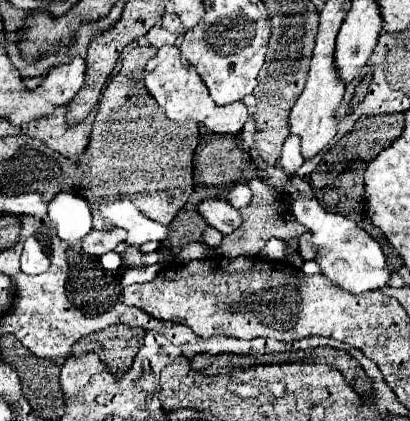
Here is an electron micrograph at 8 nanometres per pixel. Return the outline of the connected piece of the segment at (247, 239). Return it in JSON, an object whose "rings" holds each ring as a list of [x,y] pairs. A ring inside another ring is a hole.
{"rings":[[[260,179],[250,181],[248,187],[254,191],[254,199],[250,201],[250,205],[246,209],[240,209],[242,225],[234,233],[224,237],[220,247],[216,247],[212,253],[205,249],[202,243],[192,242],[177,255],[177,260],[181,263],[188,263],[188,261],[194,261],[194,259],[206,259],[206,257],[226,257],[226,259],[236,259],[236,257],[244,257],[244,255],[252,257],[252,255],[256,255],[264,247],[264,243],[270,237],[286,241],[286,239],[298,239],[300,235],[306,233],[306,227],[302,227],[300,223],[294,221],[294,217],[290,215],[290,209],[286,207],[286,203],[282,201],[282,195],[278,195],[276,189],[270,189]]]}

